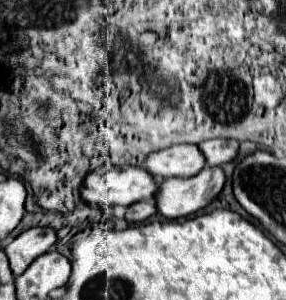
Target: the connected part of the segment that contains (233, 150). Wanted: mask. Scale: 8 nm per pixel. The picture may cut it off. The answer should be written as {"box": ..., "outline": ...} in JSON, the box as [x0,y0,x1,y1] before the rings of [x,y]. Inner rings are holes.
{"box":[199,138,239,166],"outline":[[[221,138],[207,140],[207,142],[199,144],[199,150],[205,156],[207,166],[221,166],[223,162],[233,160],[237,156],[237,148],[239,148],[239,142],[221,140]]]}

